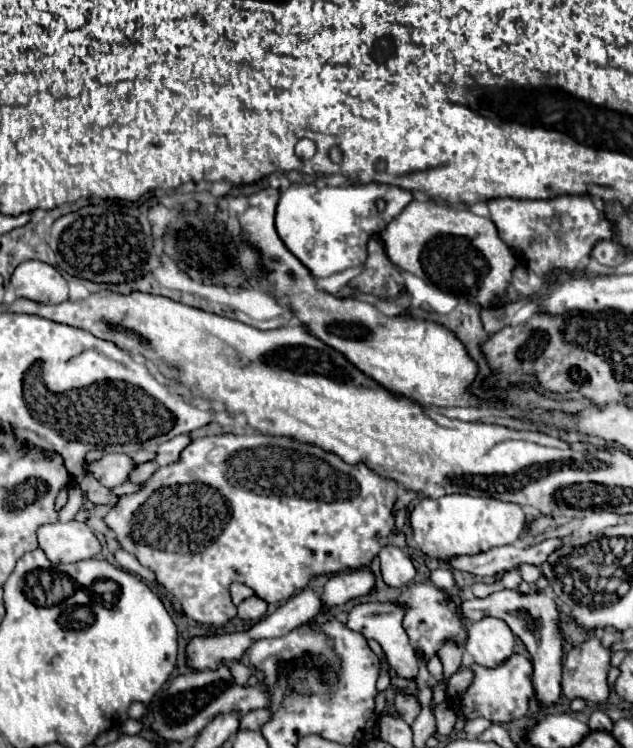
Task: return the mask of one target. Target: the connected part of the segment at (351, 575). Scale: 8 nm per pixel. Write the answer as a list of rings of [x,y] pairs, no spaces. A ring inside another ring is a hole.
[[[358,568],[358,570],[330,576],[322,590],[324,612],[328,612],[334,606],[342,606],[350,602],[352,598],[370,594],[374,586],[376,586],[376,578],[370,568]]]

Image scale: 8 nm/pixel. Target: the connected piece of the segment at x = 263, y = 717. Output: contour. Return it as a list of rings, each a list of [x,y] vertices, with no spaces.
[[[268,708],[252,710],[252,712],[248,712],[248,714],[242,716],[240,728],[242,730],[260,730],[268,720],[270,720],[270,710]]]

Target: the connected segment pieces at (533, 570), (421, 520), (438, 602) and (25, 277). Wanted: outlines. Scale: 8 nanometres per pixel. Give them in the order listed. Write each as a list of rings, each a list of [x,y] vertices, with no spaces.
[[[522,564],[522,566],[518,566],[518,568],[520,568],[522,578],[524,578],[528,584],[534,584],[534,582],[538,580],[538,576],[540,576],[540,568],[538,568],[538,566],[532,566],[532,564]]]
[[[448,494],[442,498],[422,498],[412,514],[412,542],[418,550],[436,560],[460,554],[478,554],[496,546],[514,544],[524,530],[526,516],[518,504],[498,502],[496,498],[476,498],[468,494]]]
[[[416,582],[416,584],[406,586],[402,590],[402,594],[392,600],[392,604],[404,608],[402,626],[408,634],[412,648],[422,650],[426,662],[438,654],[438,650],[442,648],[444,642],[456,642],[456,644],[464,646],[466,634],[464,634],[464,624],[462,624],[462,616],[460,616],[462,596],[464,596],[464,590],[458,590],[456,594],[448,594],[446,590],[434,586],[432,582]]]
[[[40,260],[22,262],[14,270],[10,284],[16,288],[16,296],[42,304],[58,304],[68,300],[68,284],[62,274],[54,266]]]

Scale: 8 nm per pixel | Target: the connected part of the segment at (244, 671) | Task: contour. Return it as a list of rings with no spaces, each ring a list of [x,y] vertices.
[[[232,662],[232,664],[230,664],[230,672],[232,672],[234,680],[236,680],[240,686],[248,684],[248,680],[250,680],[250,676],[252,676],[252,670],[250,670],[246,664],[242,664],[242,662]]]

